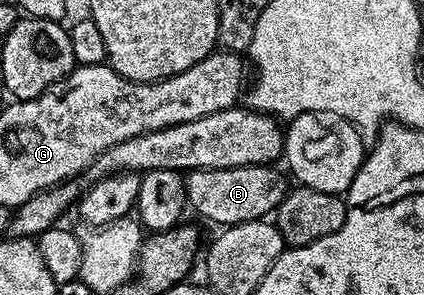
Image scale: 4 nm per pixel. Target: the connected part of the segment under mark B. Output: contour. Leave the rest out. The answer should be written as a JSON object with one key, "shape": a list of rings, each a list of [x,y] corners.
{"shape":[[[271,165],[243,166],[242,168],[222,168],[221,170],[190,170],[187,171],[184,187],[188,197],[187,205],[192,206],[208,222],[217,222],[217,227],[233,226],[259,218],[267,219],[279,206],[284,195],[288,193],[289,183],[284,183],[282,175]]]}

